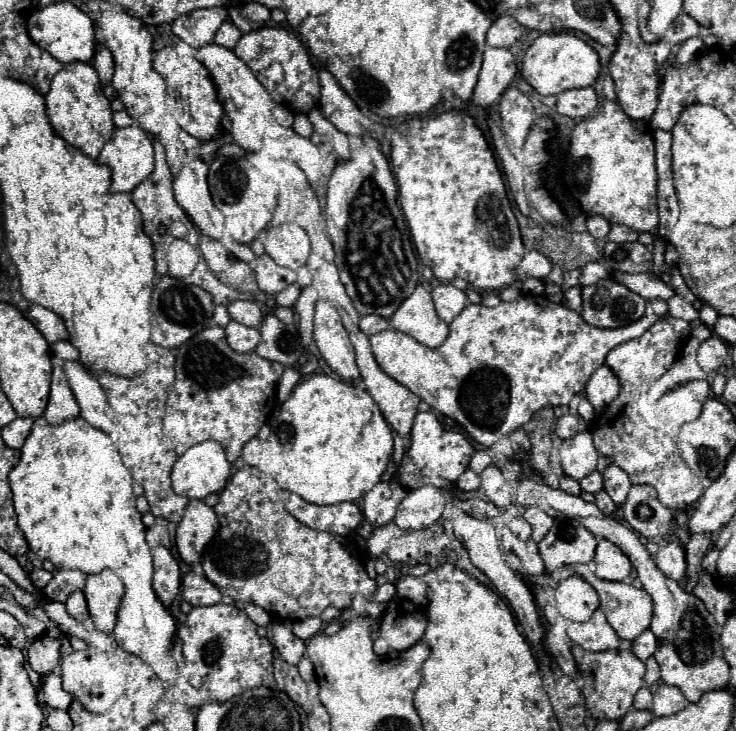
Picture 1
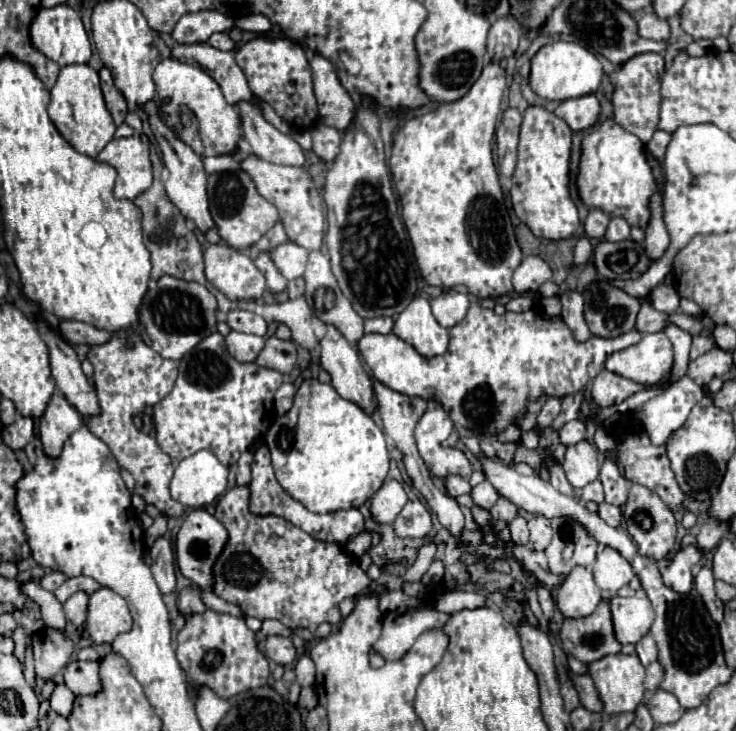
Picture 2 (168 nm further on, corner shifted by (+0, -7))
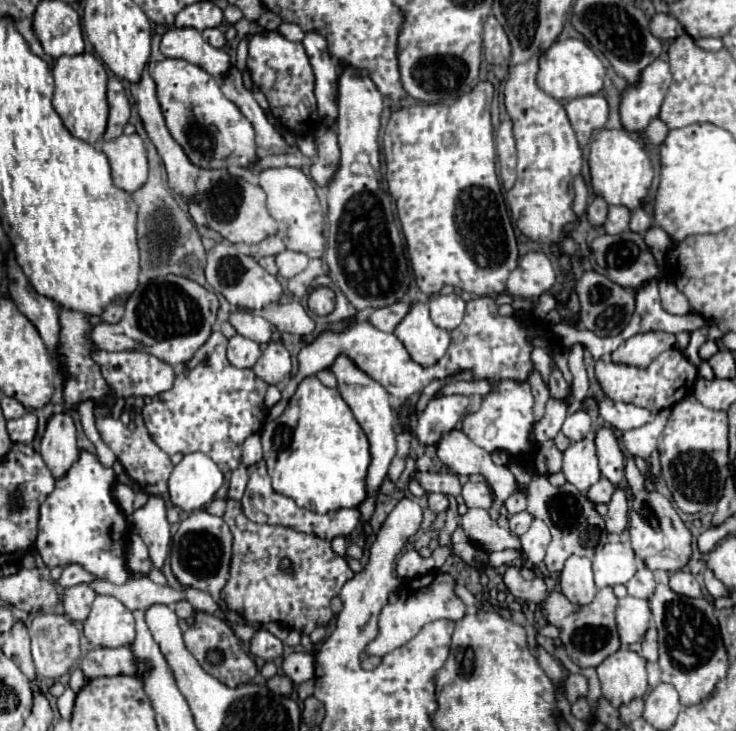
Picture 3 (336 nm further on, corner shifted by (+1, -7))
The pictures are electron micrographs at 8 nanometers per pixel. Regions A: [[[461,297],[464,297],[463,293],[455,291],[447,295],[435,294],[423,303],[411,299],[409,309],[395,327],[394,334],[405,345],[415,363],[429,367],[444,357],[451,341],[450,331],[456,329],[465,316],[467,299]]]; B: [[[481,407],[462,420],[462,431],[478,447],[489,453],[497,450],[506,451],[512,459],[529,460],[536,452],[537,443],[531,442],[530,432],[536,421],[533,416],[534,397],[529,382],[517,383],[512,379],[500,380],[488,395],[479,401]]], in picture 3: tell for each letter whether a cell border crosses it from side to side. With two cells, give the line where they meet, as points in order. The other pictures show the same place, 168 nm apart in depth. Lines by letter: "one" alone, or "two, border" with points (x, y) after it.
A: two, border (427, 301), (430, 318), (438, 326), (449, 331)
B: one

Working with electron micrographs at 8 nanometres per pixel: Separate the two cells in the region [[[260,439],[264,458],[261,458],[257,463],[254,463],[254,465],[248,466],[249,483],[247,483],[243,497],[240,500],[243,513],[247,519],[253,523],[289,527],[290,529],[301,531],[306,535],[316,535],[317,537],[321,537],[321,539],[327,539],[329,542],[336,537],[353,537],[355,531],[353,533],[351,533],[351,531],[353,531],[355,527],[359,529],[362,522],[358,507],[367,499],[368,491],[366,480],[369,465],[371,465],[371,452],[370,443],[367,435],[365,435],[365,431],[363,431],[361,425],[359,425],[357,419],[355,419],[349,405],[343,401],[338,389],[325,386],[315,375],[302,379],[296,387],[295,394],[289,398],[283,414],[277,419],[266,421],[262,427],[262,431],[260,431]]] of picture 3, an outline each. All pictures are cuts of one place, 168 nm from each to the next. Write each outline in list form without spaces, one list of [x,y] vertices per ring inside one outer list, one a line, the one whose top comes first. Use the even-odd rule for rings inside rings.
[[[315,375],[301,380],[283,414],[266,421],[260,431],[260,439],[273,488],[293,499],[299,507],[324,514],[336,509],[358,508],[367,499],[366,480],[371,465],[368,437],[338,389],[325,386]]]
[[[261,458],[254,465],[248,466],[248,471],[249,483],[247,483],[240,503],[243,513],[253,523],[289,527],[306,535],[316,535],[321,537],[321,539],[327,539],[329,542],[336,537],[353,537],[355,531],[353,533],[351,531],[355,527],[357,529],[361,527],[362,517],[357,507],[336,509],[336,511],[321,514],[309,511],[309,509],[304,507],[299,507],[298,503],[295,503],[293,499],[275,491],[264,458]]]

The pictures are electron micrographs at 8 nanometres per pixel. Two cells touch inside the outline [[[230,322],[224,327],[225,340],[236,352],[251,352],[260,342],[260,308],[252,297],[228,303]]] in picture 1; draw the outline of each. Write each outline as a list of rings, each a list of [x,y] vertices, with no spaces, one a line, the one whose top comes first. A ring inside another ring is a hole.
[[[252,297],[233,300],[233,302],[228,303],[227,312],[230,319],[251,328],[258,328],[260,318],[262,318],[260,308],[256,302],[252,302]]]
[[[230,319],[227,326],[224,327],[225,340],[236,352],[251,352],[260,342],[258,328],[244,326],[240,322]]]

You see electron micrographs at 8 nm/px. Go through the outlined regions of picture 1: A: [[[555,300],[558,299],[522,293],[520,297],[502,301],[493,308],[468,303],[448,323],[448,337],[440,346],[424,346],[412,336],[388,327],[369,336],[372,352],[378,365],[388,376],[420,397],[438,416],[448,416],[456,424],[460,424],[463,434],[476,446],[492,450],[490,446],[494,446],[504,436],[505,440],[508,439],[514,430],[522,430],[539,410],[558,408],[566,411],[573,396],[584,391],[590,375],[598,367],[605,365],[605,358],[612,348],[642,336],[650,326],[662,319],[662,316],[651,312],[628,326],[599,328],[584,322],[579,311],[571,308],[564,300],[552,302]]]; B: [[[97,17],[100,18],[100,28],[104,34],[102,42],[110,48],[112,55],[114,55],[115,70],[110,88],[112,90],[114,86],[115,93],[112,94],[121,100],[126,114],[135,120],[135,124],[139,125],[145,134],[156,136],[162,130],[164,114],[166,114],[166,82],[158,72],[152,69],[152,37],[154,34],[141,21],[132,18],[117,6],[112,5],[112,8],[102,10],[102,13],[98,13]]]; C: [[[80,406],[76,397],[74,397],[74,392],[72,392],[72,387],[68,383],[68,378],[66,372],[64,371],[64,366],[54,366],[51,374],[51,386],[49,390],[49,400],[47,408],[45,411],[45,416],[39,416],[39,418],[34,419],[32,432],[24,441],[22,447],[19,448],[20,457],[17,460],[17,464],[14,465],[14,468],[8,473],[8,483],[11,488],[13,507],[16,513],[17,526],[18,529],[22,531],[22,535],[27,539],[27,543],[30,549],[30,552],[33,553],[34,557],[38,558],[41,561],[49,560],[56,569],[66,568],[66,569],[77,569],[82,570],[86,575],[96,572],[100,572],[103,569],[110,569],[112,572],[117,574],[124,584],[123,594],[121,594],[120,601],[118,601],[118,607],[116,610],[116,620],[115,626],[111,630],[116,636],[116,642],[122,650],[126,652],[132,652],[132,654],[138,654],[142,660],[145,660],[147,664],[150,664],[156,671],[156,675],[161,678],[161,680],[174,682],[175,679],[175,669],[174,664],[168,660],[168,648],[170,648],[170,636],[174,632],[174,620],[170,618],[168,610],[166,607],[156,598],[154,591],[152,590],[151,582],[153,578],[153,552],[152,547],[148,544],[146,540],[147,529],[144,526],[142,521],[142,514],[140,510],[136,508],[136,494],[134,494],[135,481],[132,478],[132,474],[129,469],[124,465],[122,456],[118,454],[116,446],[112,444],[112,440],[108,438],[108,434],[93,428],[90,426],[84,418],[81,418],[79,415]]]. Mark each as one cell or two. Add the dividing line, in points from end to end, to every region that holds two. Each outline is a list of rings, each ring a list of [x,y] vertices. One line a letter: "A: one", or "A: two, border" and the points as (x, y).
A: one
B: one
C: two, border (78, 415), (72, 415), (57, 423), (49, 421), (45, 416)

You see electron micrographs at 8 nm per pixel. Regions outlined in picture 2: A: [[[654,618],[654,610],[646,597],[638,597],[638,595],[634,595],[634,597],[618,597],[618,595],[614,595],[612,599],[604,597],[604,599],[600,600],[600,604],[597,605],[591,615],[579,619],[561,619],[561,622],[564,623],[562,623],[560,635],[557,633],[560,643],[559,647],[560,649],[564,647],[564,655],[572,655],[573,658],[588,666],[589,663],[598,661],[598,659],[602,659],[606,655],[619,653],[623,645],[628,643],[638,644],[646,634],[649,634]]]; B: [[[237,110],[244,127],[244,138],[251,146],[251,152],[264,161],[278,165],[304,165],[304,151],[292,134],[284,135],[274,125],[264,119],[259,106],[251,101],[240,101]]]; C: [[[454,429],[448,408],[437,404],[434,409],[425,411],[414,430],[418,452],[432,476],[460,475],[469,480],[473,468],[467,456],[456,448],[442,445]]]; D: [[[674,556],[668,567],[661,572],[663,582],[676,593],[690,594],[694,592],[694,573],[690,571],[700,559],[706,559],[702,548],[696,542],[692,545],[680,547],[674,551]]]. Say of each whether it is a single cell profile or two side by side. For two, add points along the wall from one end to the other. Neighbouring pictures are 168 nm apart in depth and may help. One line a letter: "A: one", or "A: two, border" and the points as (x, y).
A: two, border (610, 599), (609, 606), (614, 635), (622, 645)
B: one
C: one
D: one

